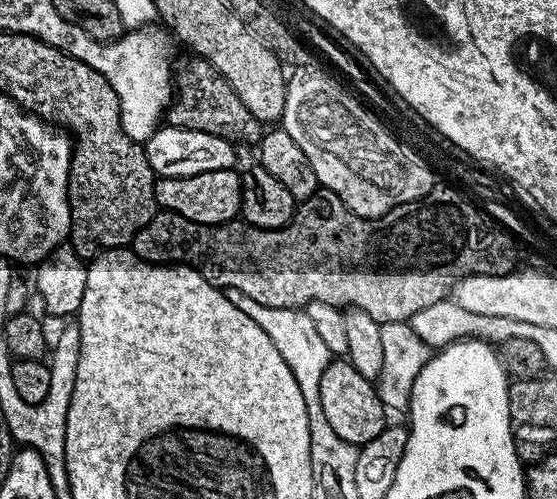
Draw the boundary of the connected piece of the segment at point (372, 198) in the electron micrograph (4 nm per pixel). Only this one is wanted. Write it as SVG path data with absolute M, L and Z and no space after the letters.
M303 67L290 72L281 120L282 130L287 131L289 137L301 145L305 157L309 157L320 188L337 193L350 211L366 219L376 219L394 207L424 199L437 183L430 165L409 144L402 143L393 132L387 131L386 125L369 108L362 107L338 78L335 79L330 79L323 71L311 71L307 75Z

